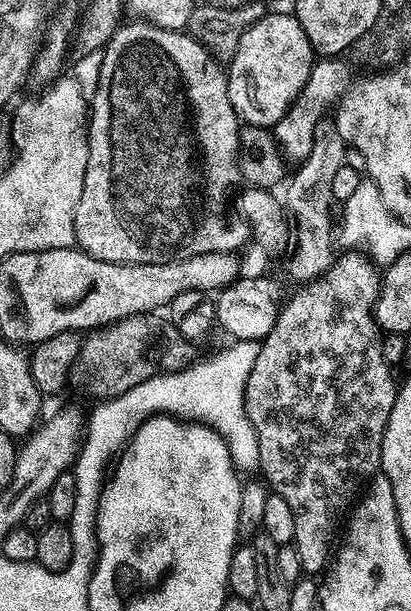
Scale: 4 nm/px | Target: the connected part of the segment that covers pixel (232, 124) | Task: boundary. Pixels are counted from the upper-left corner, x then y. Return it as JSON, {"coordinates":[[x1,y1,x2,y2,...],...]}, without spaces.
{"coordinates":[[145,21,123,22,118,32,106,42,100,58,102,64,98,67,98,84,88,103,90,148,88,169,84,173,84,193,80,193,80,205,76,205,75,244,87,255,109,263,171,263,174,259,187,259,200,253,234,251,238,235,226,228,226,206,230,203,230,190,240,183,240,120,228,97,223,64,212,58,206,47,196,42,189,33,169,31]]}

